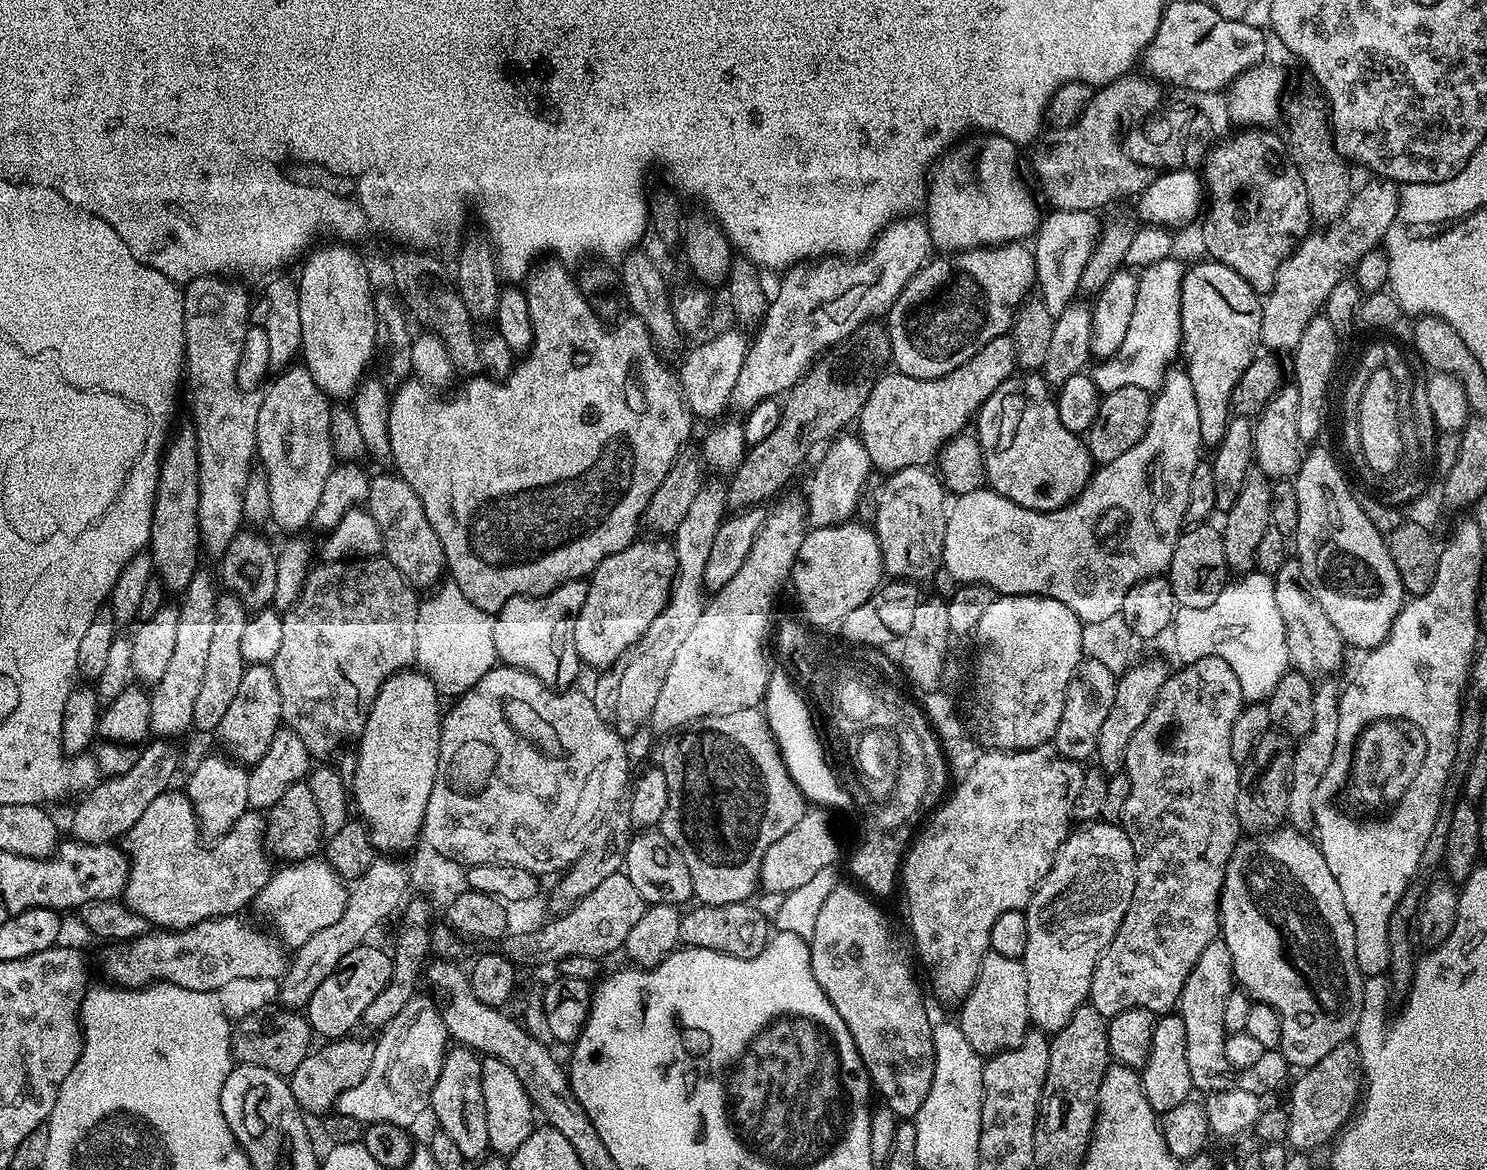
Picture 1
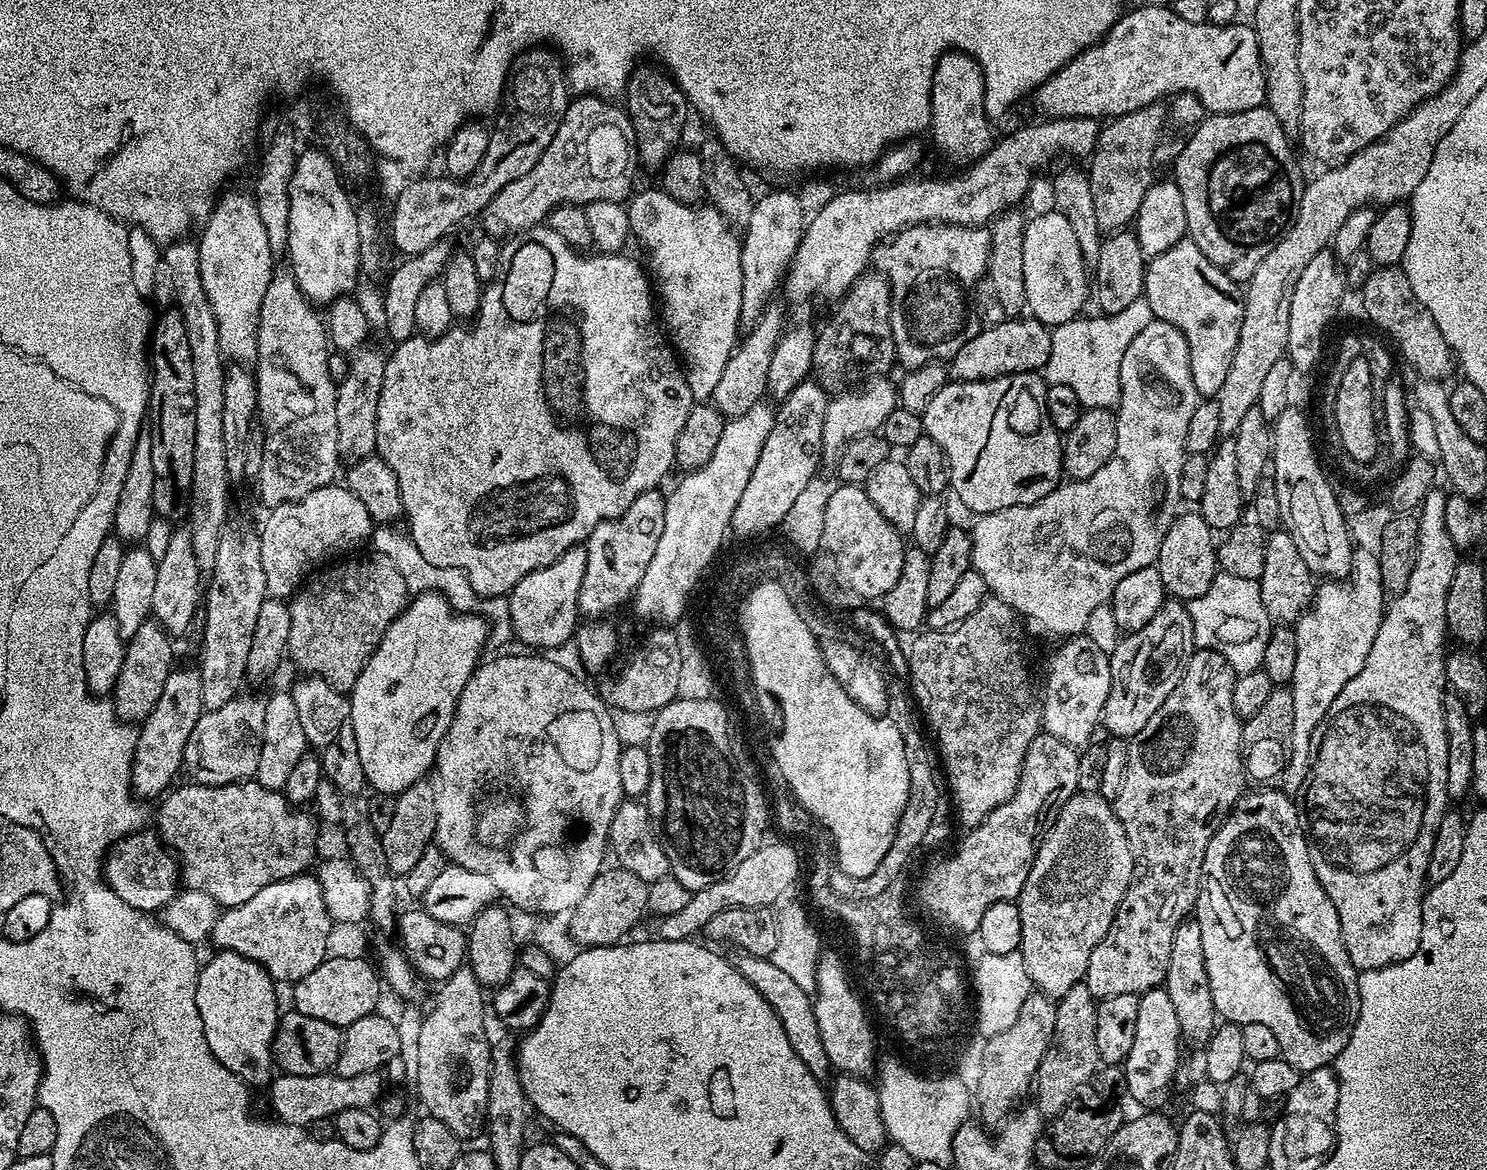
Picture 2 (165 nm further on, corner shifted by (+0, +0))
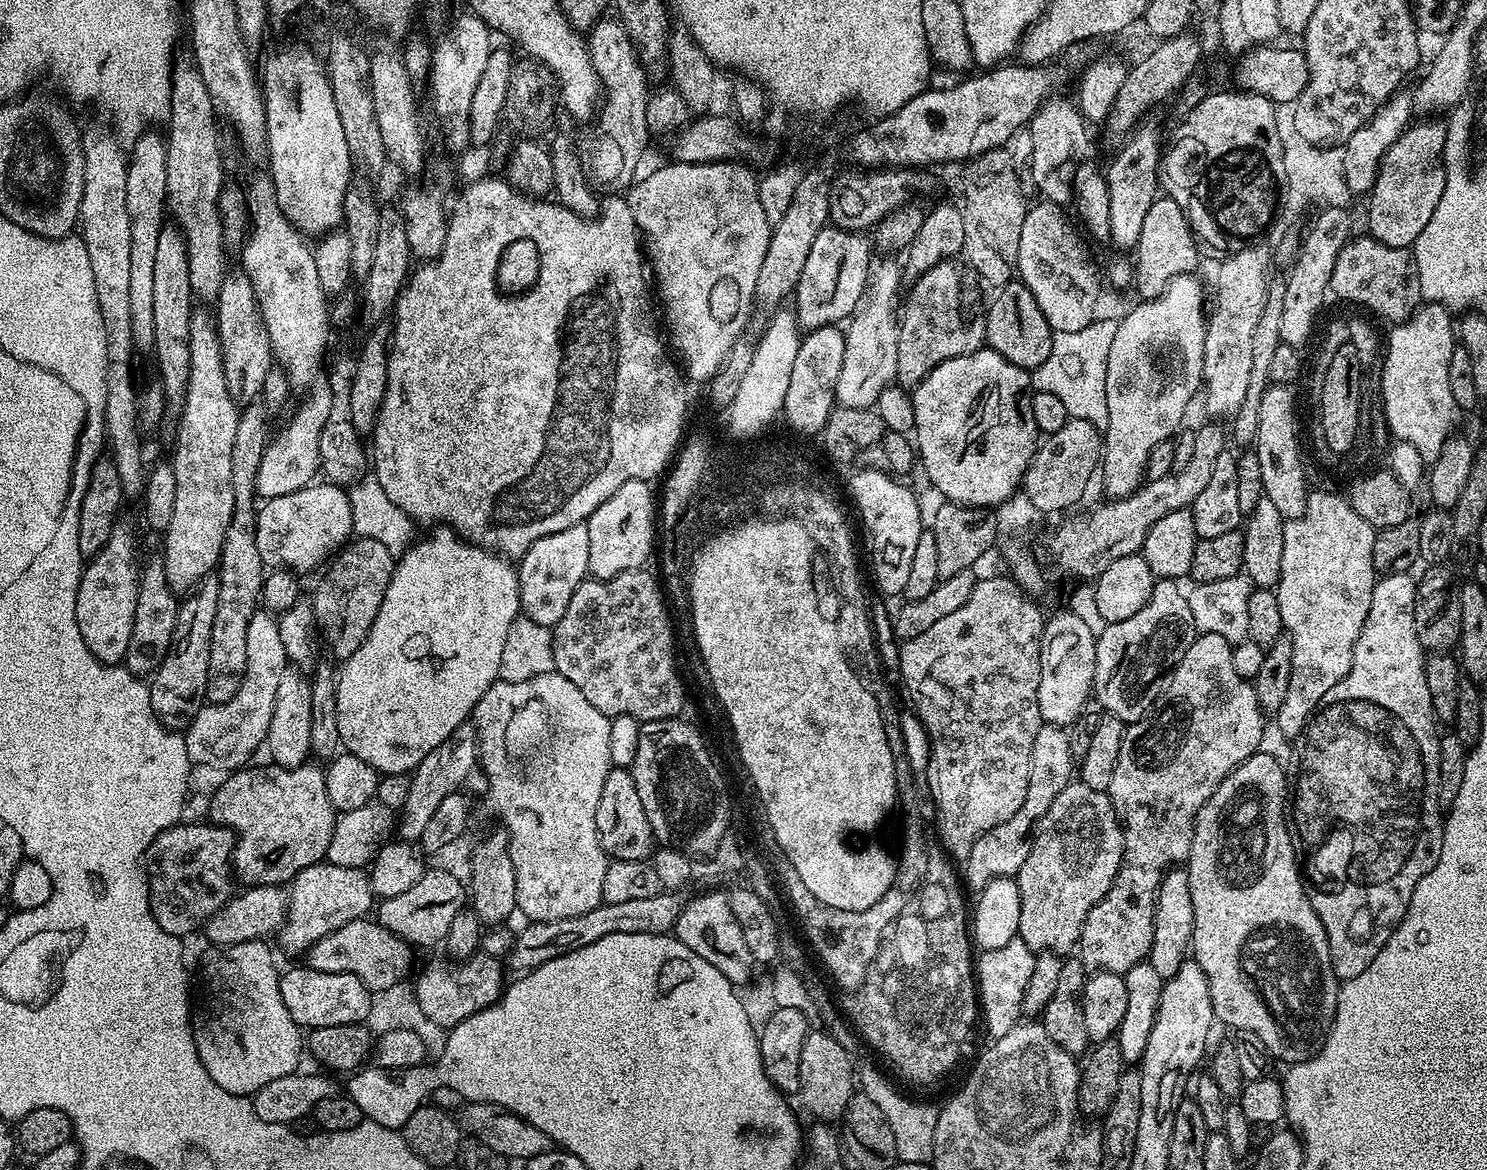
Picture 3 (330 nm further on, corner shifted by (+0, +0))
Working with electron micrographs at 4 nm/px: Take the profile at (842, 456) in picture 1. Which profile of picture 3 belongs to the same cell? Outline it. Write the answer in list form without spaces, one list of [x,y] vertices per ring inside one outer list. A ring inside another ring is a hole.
[[[884,258],[871,269],[868,287],[846,327],[843,329],[846,354],[842,358],[842,370],[838,374],[836,403],[842,408],[871,408],[878,394],[895,381],[898,370],[898,334],[900,322],[898,309],[902,304],[902,288],[905,283],[901,261]]]

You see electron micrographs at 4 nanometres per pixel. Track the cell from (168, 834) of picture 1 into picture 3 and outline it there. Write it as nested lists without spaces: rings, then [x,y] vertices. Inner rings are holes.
[[[305,762],[297,768],[281,768],[279,764],[265,763],[265,768],[245,766],[229,772],[212,796],[211,823],[225,824],[236,833],[236,849],[232,852],[234,876],[241,885],[257,884],[287,885],[306,866],[319,864],[328,855],[330,834],[334,834],[338,815],[326,794],[324,768],[316,762]]]

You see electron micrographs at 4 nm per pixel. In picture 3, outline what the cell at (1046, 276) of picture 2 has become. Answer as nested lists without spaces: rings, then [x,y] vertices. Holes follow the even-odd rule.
[[[1039,202],[1040,204],[1033,203],[1029,207],[1026,214],[1026,222],[1022,222],[1022,239],[1018,241],[1018,262],[1016,263],[1016,270],[1018,279],[1022,281],[1030,290],[1030,294],[1034,294],[1034,302],[1038,302],[1038,307],[1042,309],[1042,314],[1046,318],[1046,322],[1051,326],[1053,333],[1058,332],[1073,332],[1074,330],[1086,330],[1086,326],[1090,326],[1093,320],[1097,319],[1098,312],[1096,312],[1096,303],[1100,300],[1100,280],[1102,284],[1102,276],[1096,273],[1096,264],[1092,261],[1092,256],[1088,253],[1088,248],[1084,245],[1082,237],[1076,233],[1074,225],[1068,221],[1068,216],[1064,213],[1065,209],[1059,204],[1051,202]]]

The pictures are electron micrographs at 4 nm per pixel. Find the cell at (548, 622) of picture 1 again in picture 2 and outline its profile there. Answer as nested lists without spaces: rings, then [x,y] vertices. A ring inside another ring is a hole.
[[[584,546],[566,550],[553,564],[526,574],[526,578],[515,584],[507,598],[510,622],[517,641],[529,644],[532,650],[553,650],[573,639],[580,616],[578,590],[582,590],[582,574],[586,574],[587,553]]]

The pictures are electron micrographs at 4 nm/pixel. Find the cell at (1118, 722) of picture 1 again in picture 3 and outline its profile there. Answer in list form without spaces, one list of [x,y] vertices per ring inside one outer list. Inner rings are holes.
[[[1157,579],[1150,598],[1142,606],[1142,610],[1138,610],[1138,614],[1125,618],[1123,622],[1105,624],[1102,634],[1096,638],[1094,700],[1101,704],[1099,707],[1107,715],[1124,721],[1125,725],[1142,719],[1150,711],[1160,696],[1160,689],[1166,683],[1165,677],[1178,666],[1178,662],[1182,662],[1182,654],[1186,654],[1186,650],[1190,650],[1190,646],[1196,641],[1198,633],[1194,614],[1190,614],[1188,597],[1185,589],[1180,589],[1180,586],[1175,580]]]

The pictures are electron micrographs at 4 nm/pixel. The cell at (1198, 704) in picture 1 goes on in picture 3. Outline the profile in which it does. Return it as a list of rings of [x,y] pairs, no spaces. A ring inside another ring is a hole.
[[[1199,633],[1196,641],[1190,646],[1190,650],[1186,650],[1186,654],[1182,654],[1182,662],[1178,662],[1178,666],[1172,669],[1164,687],[1160,689],[1159,698],[1152,705],[1150,711],[1142,719],[1136,720],[1124,729],[1122,747],[1118,750],[1118,766],[1114,766],[1114,778],[1110,778],[1110,786],[1107,790],[1108,797],[1112,800],[1112,808],[1116,811],[1116,819],[1120,822],[1120,829],[1124,831],[1124,853],[1122,854],[1122,862],[1118,866],[1118,874],[1112,879],[1110,890],[1106,890],[1106,894],[1088,911],[1086,922],[1080,931],[1078,956],[1079,959],[1084,961],[1085,969],[1092,972],[1119,972],[1123,974],[1130,971],[1134,966],[1147,961],[1148,951],[1154,942],[1154,910],[1156,909],[1156,895],[1158,894],[1160,879],[1164,877],[1169,868],[1183,865],[1187,861],[1194,838],[1196,815],[1198,810],[1202,810],[1202,806],[1208,801],[1210,794],[1214,794],[1214,790],[1218,790],[1220,783],[1239,764],[1246,762],[1246,758],[1250,758],[1256,752],[1261,751],[1263,744],[1260,743],[1264,740],[1266,713],[1258,702],[1256,691],[1252,689],[1252,681],[1244,680],[1234,671],[1232,649],[1233,645],[1226,638],[1222,638],[1222,634]]]

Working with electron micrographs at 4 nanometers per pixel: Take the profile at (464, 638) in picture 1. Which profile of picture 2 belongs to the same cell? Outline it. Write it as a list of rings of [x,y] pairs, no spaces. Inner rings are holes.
[[[392,526],[373,527],[370,537],[370,544],[375,551],[386,554],[390,562],[394,562],[398,574],[402,574],[402,582],[406,582],[406,590],[409,594],[419,594],[421,592],[438,592],[451,602],[452,607],[457,612],[466,612],[469,614],[479,614],[488,622],[488,644],[500,650],[503,644],[513,643],[514,633],[512,623],[510,622],[510,602],[507,596],[485,596],[481,598],[470,586],[470,578],[462,574],[454,566],[434,566],[424,555],[418,551],[418,546],[414,546],[412,537],[407,531],[400,530],[395,532]]]

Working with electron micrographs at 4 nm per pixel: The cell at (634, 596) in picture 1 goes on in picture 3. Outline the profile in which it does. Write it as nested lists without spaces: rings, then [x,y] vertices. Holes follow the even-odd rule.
[[[647,480],[622,482],[622,486],[618,486],[618,490],[614,490],[614,494],[610,494],[610,498],[606,498],[606,502],[602,502],[602,506],[598,506],[598,510],[594,510],[594,514],[588,517],[586,521],[590,534],[588,570],[595,579],[612,579],[624,571],[643,569],[648,564],[646,563],[648,555],[652,556],[654,552],[654,537],[657,535],[657,525],[654,521],[658,516],[657,501],[654,498],[652,501],[652,487]]]

